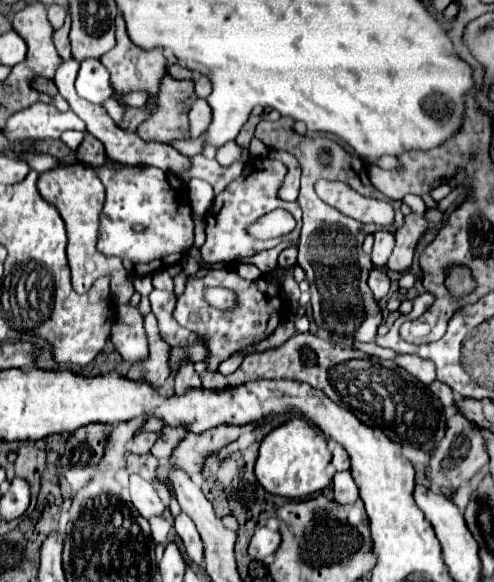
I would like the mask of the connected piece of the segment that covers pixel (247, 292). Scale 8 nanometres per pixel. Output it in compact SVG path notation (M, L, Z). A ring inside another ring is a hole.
M211 269L207 277L203 279L187 279L185 291L181 297L177 297L177 305L175 305L175 321L193 331L195 335L199 335L203 339L203 345L207 349L207 373L215 373L217 367L239 347L247 345L247 343L255 343L261 341L265 337L269 337L275 327L283 321L283 317L289 313L289 303L287 303L287 295L283 295L281 291L281 307L277 305L277 297L279 291L273 289L265 277L257 279L257 281L245 281L241 279L235 271L229 269ZM209 287L225 287L229 291L235 293L235 307L227 309L227 311L219 311L215 307L211 307L205 299L205 289Z

